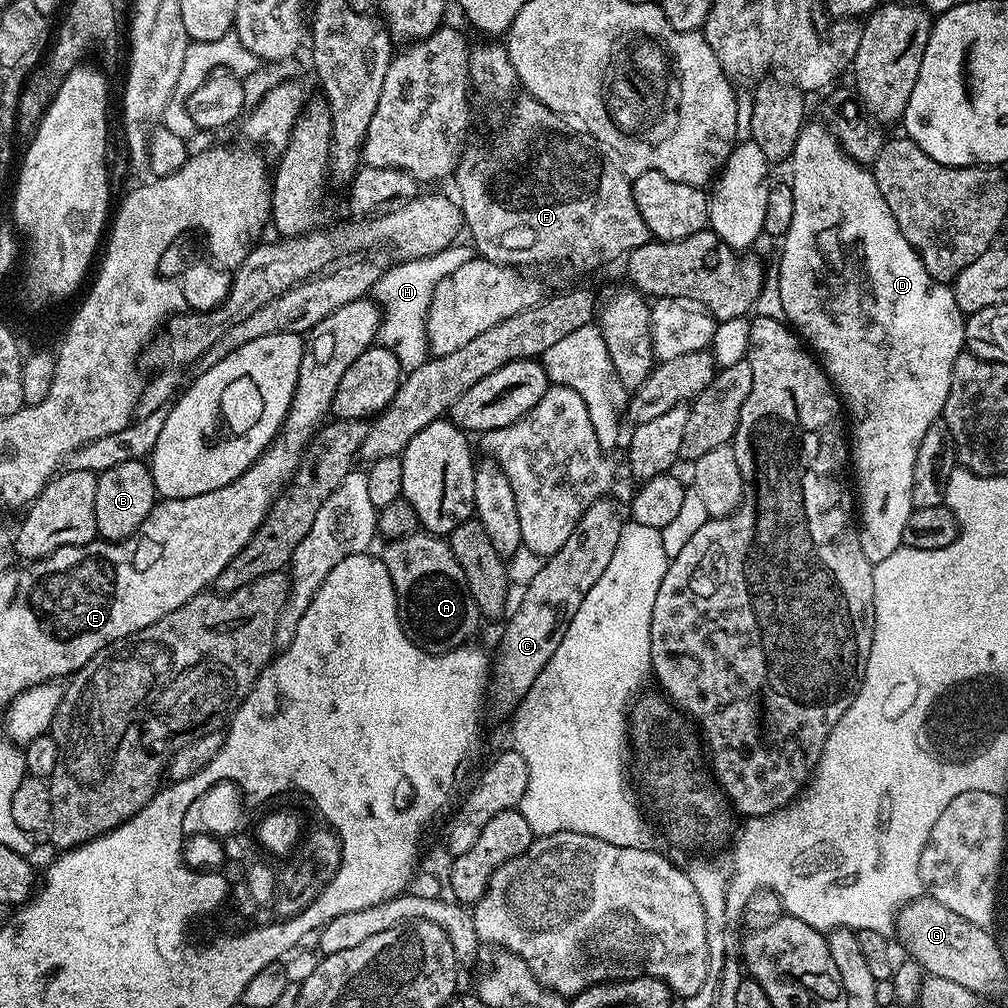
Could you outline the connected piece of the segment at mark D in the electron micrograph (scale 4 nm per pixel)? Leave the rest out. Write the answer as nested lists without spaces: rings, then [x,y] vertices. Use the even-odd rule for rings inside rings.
[[[805,123],[798,134],[798,142],[790,157],[792,164],[792,193],[794,194],[794,219],[790,221],[790,230],[782,237],[784,244],[780,248],[780,273],[776,276],[776,292],[780,295],[780,308],[783,319],[794,329],[797,336],[818,357],[825,374],[832,381],[836,395],[842,401],[847,423],[850,425],[850,468],[854,473],[854,488],[858,493],[858,520],[862,554],[873,566],[880,564],[890,554],[894,554],[904,544],[903,532],[908,528],[908,519],[913,512],[912,487],[914,486],[914,462],[918,458],[918,446],[926,438],[926,430],[936,420],[941,419],[946,398],[950,394],[950,378],[954,362],[965,351],[964,323],[965,313],[960,311],[951,287],[940,283],[926,272],[922,258],[912,248],[910,242],[899,232],[898,222],[890,212],[885,198],[878,190],[873,173],[865,165],[852,160],[842,150],[829,125]]]

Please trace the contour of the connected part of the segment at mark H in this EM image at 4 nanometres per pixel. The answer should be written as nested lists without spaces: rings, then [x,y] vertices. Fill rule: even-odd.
[[[450,244],[446,250],[422,259],[405,260],[398,266],[387,267],[371,290],[374,301],[381,307],[381,322],[377,341],[383,348],[390,349],[398,358],[405,373],[413,372],[425,363],[428,350],[428,312],[438,284],[462,266],[462,263],[475,259],[475,247],[465,244]]]

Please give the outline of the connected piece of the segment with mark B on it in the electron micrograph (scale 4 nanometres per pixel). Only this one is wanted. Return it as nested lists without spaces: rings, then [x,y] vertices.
[[[144,460],[118,462],[110,470],[96,477],[94,494],[94,518],[96,535],[101,540],[125,540],[130,538],[146,522],[150,510],[158,502],[158,493],[154,486],[151,467]]]

